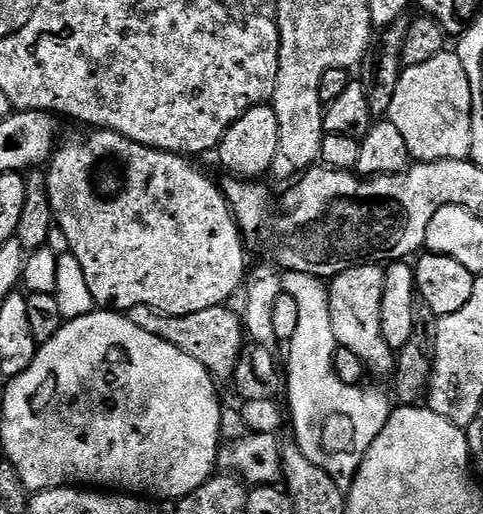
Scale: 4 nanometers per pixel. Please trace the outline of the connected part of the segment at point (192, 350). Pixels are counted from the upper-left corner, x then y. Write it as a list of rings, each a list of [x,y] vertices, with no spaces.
[[[228,305],[207,308],[203,312],[195,312],[191,316],[167,316],[158,314],[149,306],[131,308],[127,316],[135,328],[143,328],[143,332],[151,332],[151,336],[159,336],[159,340],[167,340],[167,344],[175,344],[179,352],[187,352],[187,356],[199,360],[203,368],[207,368],[218,383],[228,383],[237,371],[237,361],[241,359],[247,335],[242,317]]]

